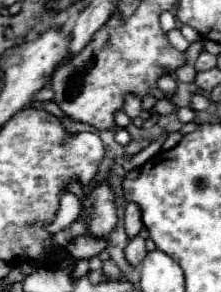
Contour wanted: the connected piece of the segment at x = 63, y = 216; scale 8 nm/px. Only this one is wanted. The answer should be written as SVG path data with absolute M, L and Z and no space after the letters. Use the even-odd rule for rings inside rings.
M62 192L60 194L60 207L55 220L46 225L45 228L51 234L55 234L69 227L80 213L81 203L79 198L71 192Z

